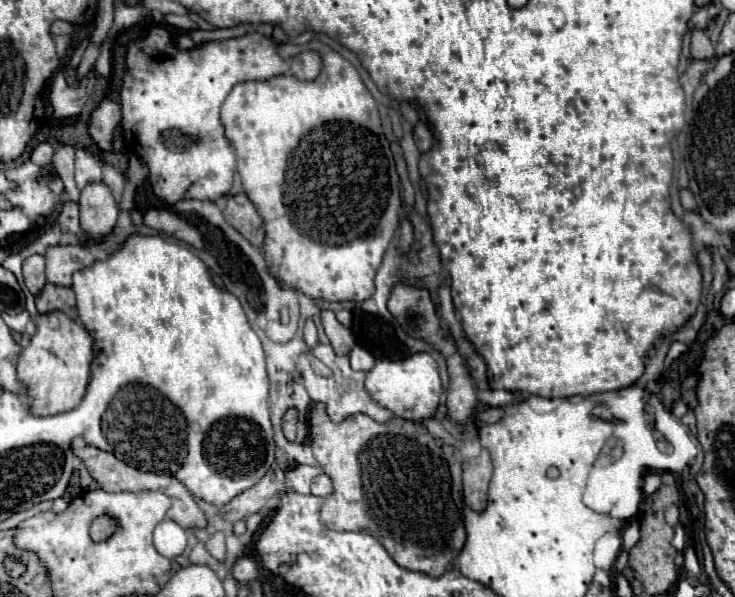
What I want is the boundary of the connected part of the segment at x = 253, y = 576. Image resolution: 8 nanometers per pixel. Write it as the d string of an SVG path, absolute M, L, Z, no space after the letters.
M241 555L235 563L233 563L233 569L231 569L231 575L237 579L237 581L253 581L259 578L259 570L254 558Z

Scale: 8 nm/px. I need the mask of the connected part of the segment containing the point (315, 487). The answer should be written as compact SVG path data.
M323 473L323 475L317 475L311 483L311 495L317 495L317 497L327 497L329 493L333 491L333 485L331 485L331 479Z

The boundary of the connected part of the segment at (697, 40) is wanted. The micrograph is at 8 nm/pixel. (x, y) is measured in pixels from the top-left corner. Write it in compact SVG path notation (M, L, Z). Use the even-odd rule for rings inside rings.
M693 29L691 33L691 55L693 59L713 59L715 57L715 49L709 37L699 29Z

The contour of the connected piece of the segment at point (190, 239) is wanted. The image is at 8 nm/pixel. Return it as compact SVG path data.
M151 209L145 213L143 223L155 231L167 233L179 241L185 241L197 249L203 249L203 239L195 227L191 227L183 217L167 209Z

